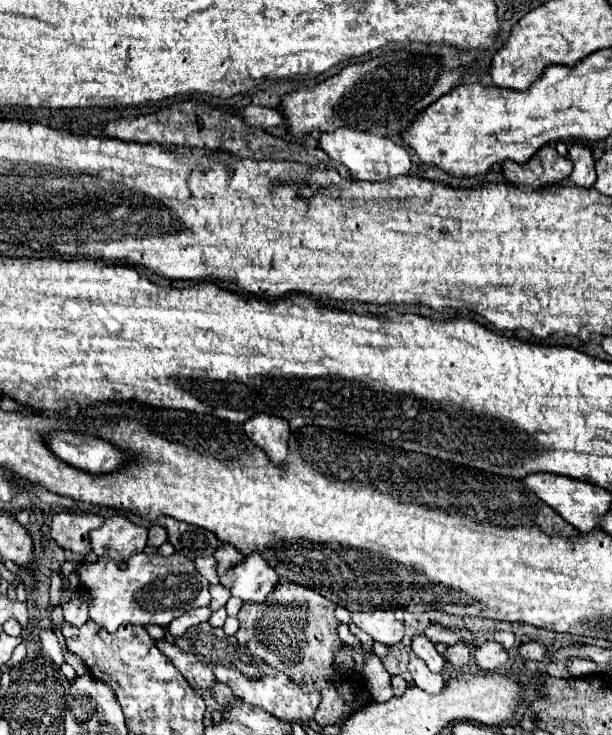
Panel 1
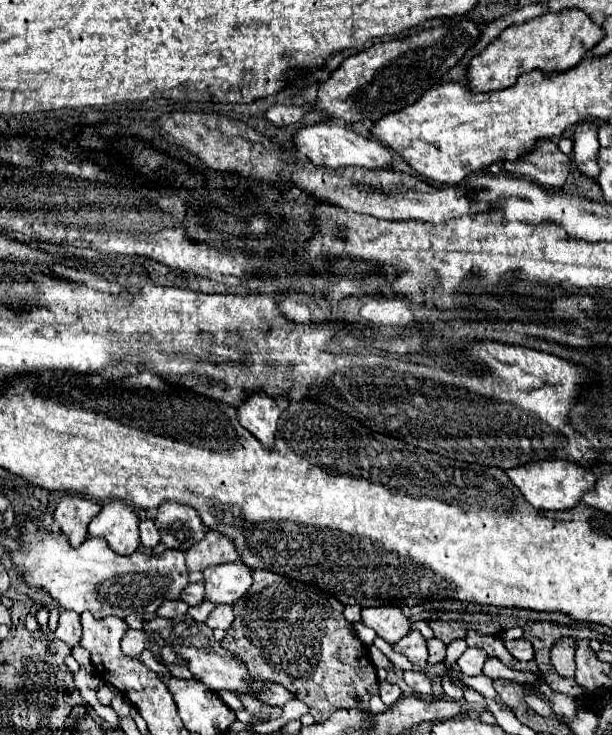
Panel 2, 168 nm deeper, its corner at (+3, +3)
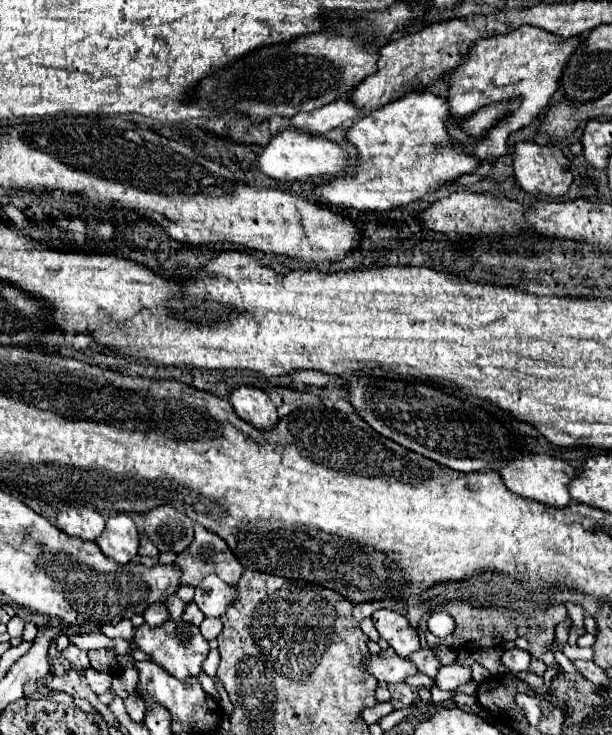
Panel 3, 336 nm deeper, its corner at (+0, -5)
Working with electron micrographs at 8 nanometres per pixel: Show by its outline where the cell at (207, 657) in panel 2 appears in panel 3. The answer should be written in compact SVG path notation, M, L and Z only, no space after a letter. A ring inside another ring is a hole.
M182 619L166 621L160 627L150 627L150 625L144 623L144 625L140 625L136 629L134 639L136 639L136 645L142 651L152 655L154 663L162 665L168 673L172 673L180 681L188 681L190 677L198 677L202 673L202 663L206 661L206 655L210 651L208 639L204 639L200 629L196 625L192 625L192 623L182 621Z

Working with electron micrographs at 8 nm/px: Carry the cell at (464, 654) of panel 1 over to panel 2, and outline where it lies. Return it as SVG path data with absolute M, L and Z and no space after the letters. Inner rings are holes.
M427 639L427 651L429 651L429 657L427 657L429 665L441 663L445 659L445 643L439 639Z

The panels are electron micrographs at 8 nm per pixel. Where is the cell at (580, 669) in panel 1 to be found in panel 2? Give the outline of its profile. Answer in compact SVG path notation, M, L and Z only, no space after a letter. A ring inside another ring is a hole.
M563 637L551 647L551 663L559 675L575 675L575 641L571 637Z

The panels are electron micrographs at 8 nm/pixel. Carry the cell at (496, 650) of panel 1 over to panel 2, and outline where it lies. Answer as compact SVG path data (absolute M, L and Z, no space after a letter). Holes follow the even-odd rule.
M469 647L469 649L457 659L457 665L459 665L459 669L461 669L463 675L479 675L485 661L487 661L487 655L485 655L483 649L479 649L479 647Z

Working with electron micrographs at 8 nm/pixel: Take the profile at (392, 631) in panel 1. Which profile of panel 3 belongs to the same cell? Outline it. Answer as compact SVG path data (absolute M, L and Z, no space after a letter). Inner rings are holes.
M378 609L372 615L372 621L374 621L374 627L380 633L380 637L384 641L388 641L388 645L400 657L408 657L410 653L420 649L416 629L410 627L406 617L402 617L400 613L396 613L392 609Z

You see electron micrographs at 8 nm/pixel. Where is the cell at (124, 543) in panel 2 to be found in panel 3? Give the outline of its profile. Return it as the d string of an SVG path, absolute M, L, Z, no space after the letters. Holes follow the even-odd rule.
M120 513L108 517L106 527L96 543L106 557L116 561L118 565L124 565L138 555L140 533L136 529L136 523L128 515Z

